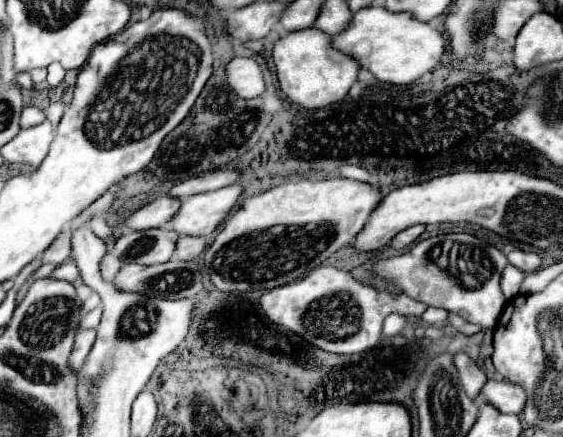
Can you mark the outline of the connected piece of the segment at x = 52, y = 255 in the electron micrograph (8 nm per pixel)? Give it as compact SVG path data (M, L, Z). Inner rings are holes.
M61 233L59 239L55 241L55 245L43 253L43 261L45 263L55 263L55 265L63 263L67 259L69 251L71 251L69 249L69 233Z

